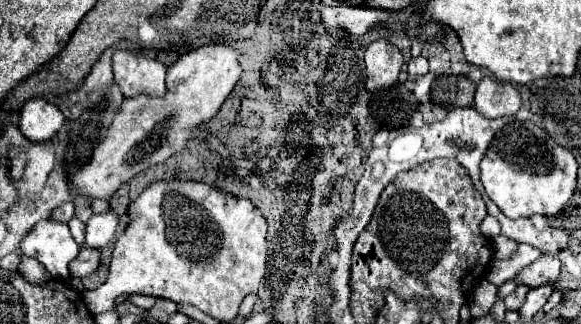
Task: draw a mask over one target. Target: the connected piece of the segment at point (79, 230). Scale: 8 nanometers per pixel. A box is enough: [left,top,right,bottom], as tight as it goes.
[69,217,85,245]

